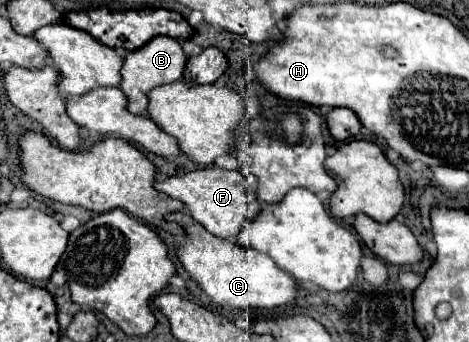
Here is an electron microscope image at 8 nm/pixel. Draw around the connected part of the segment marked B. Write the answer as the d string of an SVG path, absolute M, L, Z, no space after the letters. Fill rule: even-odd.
M154 37L150 39L146 45L142 45L140 49L134 49L130 51L126 57L124 57L124 65L120 69L120 75L122 75L122 81L120 81L120 89L122 93L126 95L128 99L128 105L126 109L130 113L136 113L136 115L142 115L146 113L146 93L152 89L152 87L158 87L160 83L166 85L166 83L174 83L174 81L180 81L182 79L182 73L184 73L184 63L186 63L186 55L180 47L178 41L174 41L172 37Z

